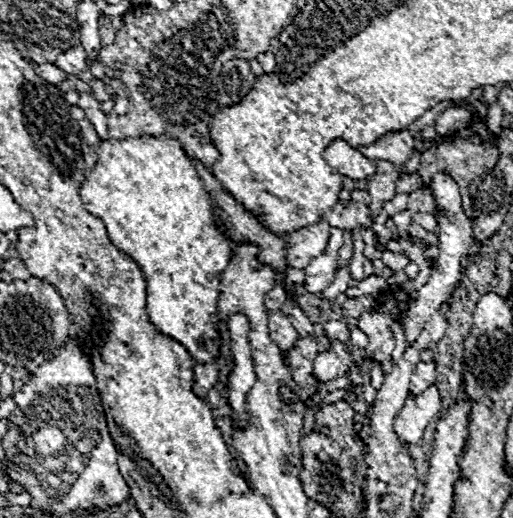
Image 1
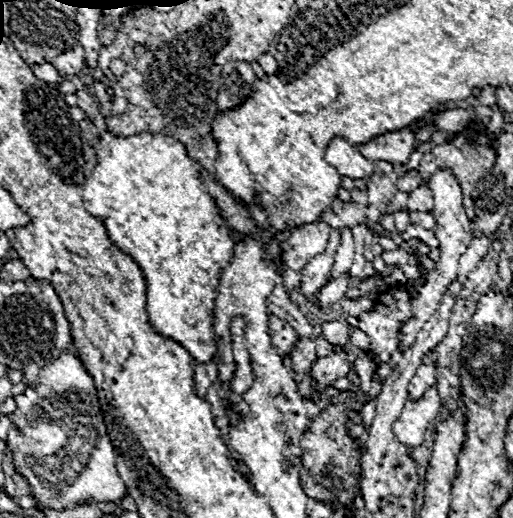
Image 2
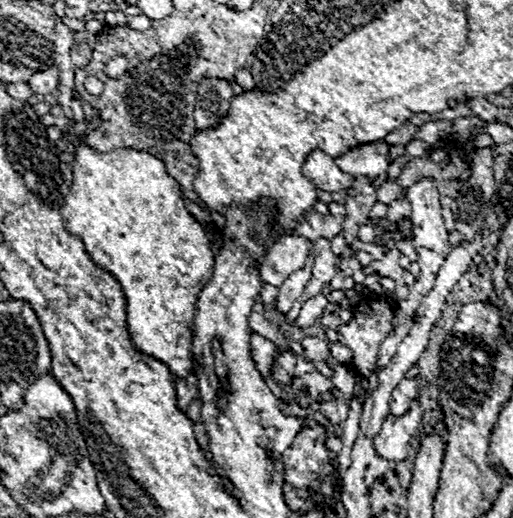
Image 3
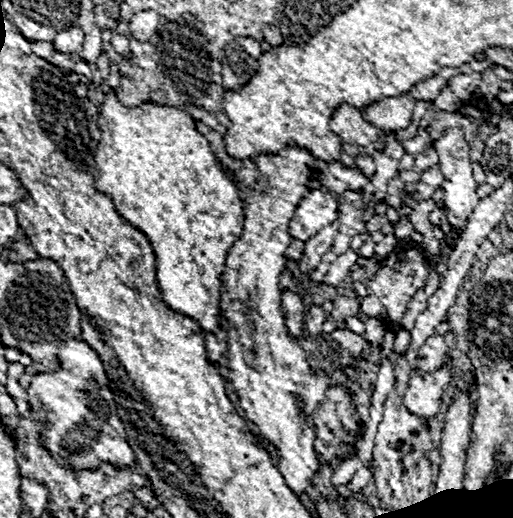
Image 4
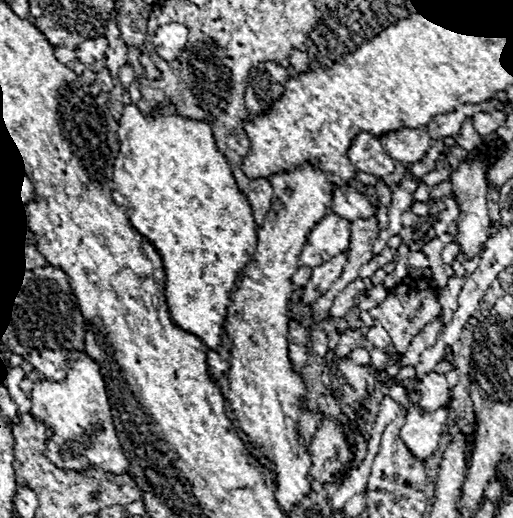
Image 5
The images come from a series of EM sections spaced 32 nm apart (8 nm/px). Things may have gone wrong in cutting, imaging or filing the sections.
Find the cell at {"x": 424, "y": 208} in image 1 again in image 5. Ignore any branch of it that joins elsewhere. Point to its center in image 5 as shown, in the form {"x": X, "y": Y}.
{"x": 442, "y": 190}

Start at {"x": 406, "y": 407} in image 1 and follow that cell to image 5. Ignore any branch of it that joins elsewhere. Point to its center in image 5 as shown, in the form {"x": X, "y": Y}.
{"x": 422, "y": 430}

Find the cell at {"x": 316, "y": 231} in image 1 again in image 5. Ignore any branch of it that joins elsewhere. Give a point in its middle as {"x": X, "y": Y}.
{"x": 331, "y": 236}

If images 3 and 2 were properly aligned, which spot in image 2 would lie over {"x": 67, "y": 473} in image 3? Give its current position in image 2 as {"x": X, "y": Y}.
{"x": 84, "y": 455}

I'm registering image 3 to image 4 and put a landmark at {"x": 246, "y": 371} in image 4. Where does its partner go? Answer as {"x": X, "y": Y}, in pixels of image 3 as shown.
{"x": 215, "y": 416}

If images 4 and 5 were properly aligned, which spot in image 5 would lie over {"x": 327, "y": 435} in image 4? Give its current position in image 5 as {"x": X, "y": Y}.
{"x": 323, "y": 462}

